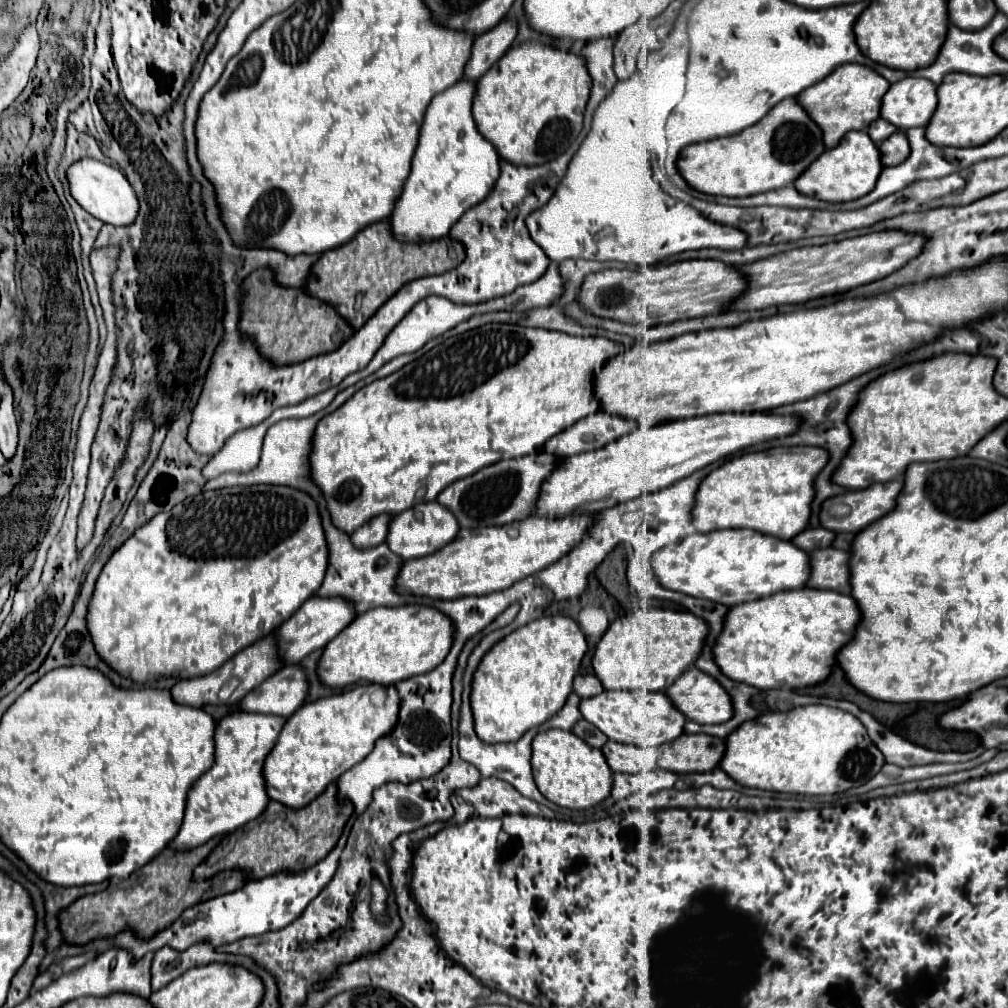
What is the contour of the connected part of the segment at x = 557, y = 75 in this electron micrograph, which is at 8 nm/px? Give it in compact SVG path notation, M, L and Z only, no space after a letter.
M540 43L510 49L486 75L476 81L474 123L512 165L542 165L562 155L582 129L582 115L590 95L590 75L580 59Z

